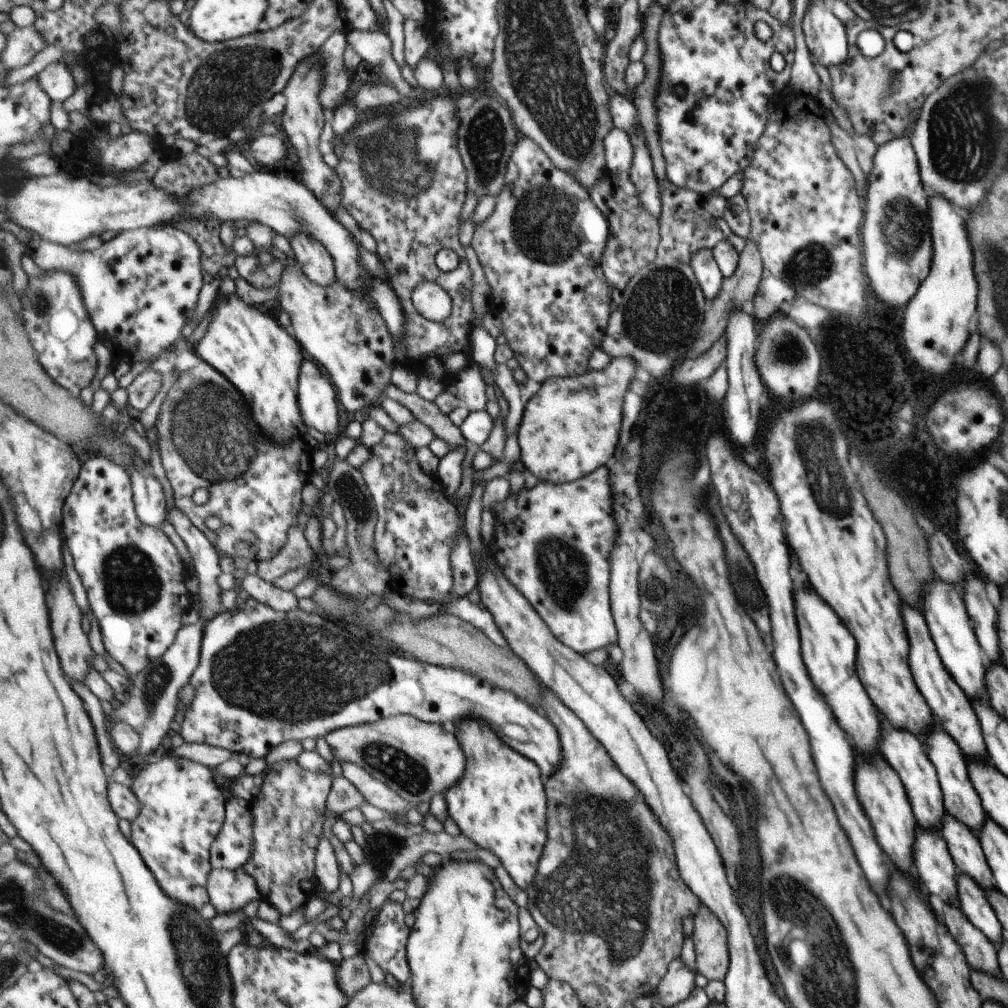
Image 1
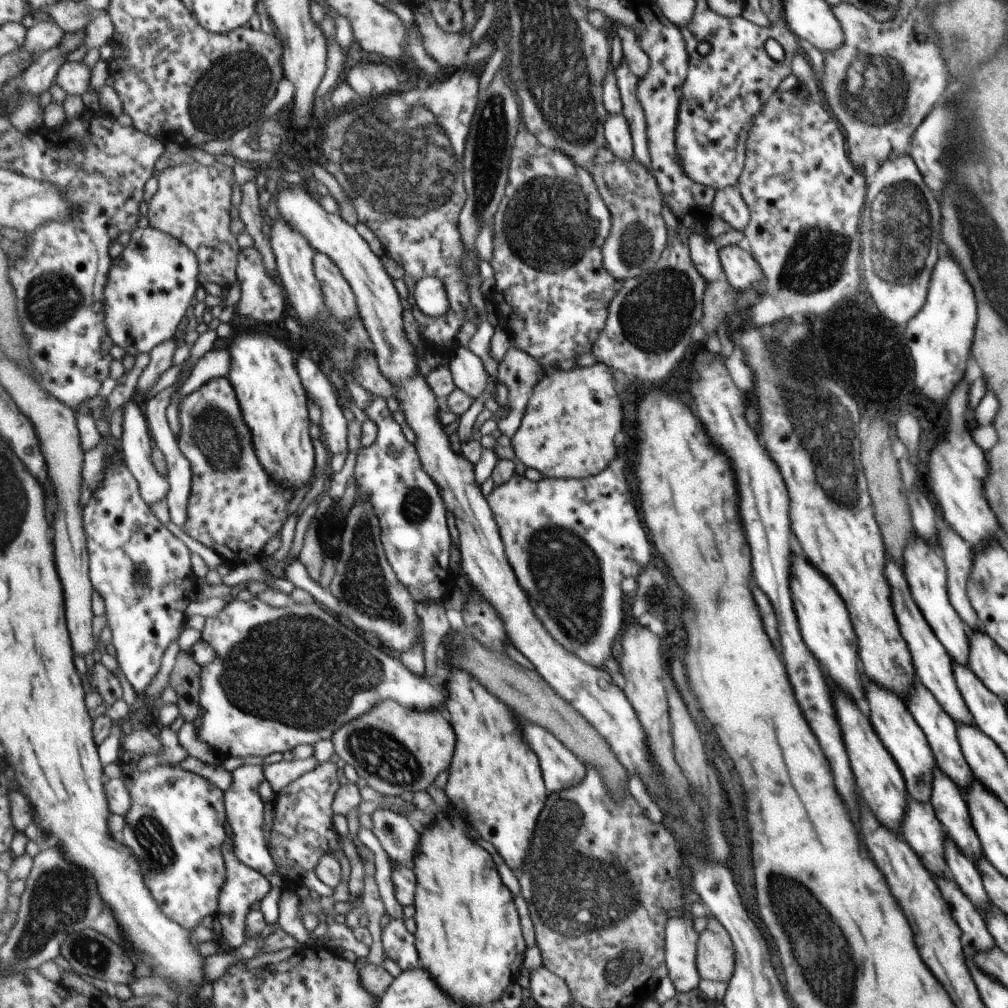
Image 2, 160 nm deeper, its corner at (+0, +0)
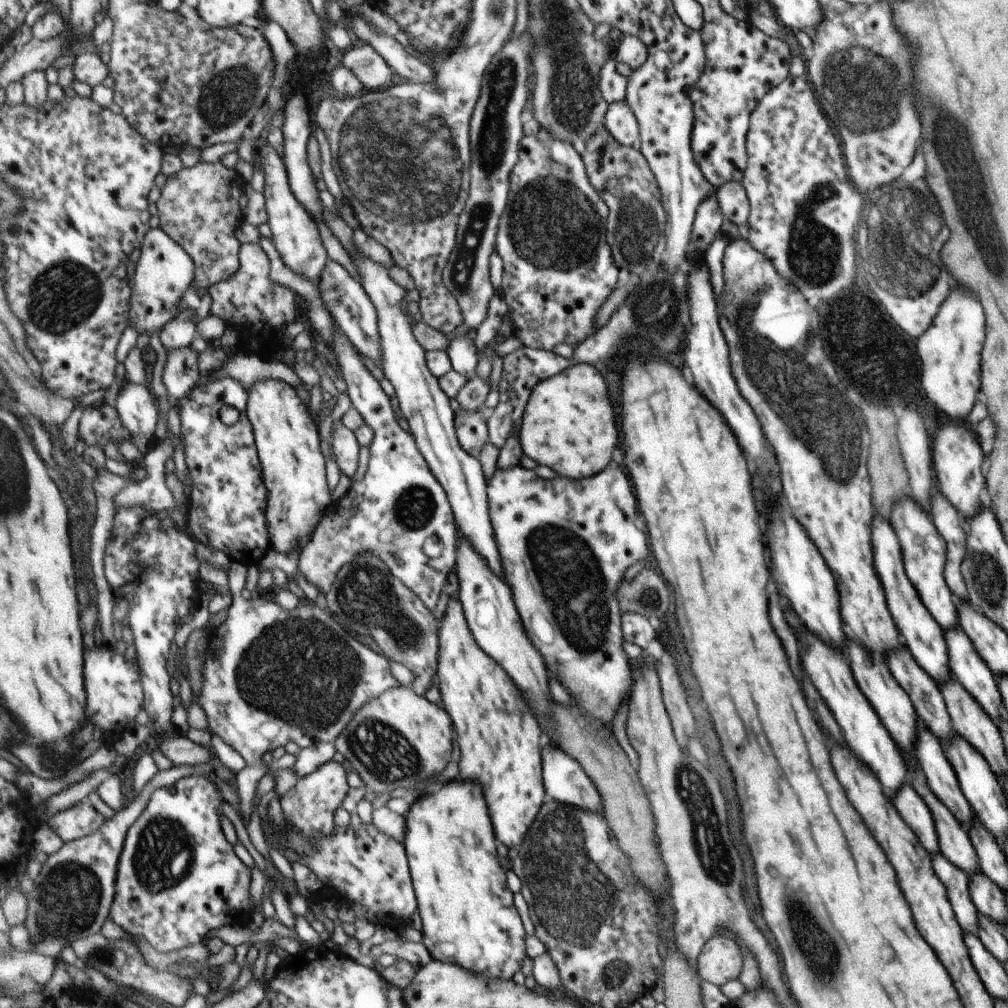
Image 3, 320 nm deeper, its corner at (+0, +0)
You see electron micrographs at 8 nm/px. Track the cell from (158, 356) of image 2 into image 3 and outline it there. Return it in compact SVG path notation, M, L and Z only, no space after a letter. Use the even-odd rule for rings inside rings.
M185 310L173 319L161 330L161 344L167 352L191 346L198 334L198 322L195 322L193 310Z

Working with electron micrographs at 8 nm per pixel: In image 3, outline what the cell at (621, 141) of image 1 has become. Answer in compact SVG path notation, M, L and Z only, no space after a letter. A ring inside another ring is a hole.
M625 100L612 102L603 119L604 130L621 144L631 145L638 137L638 121Z

